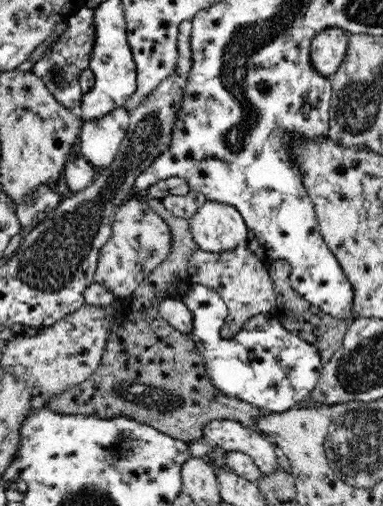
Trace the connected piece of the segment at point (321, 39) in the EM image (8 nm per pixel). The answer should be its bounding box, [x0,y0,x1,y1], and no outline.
[310,27,349,77]

